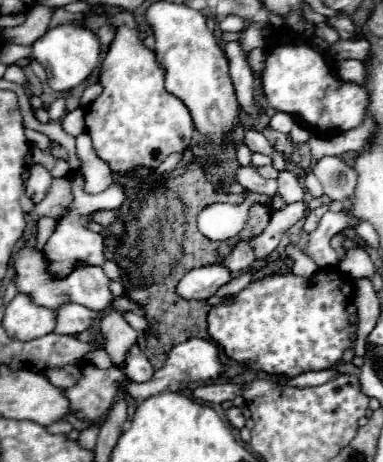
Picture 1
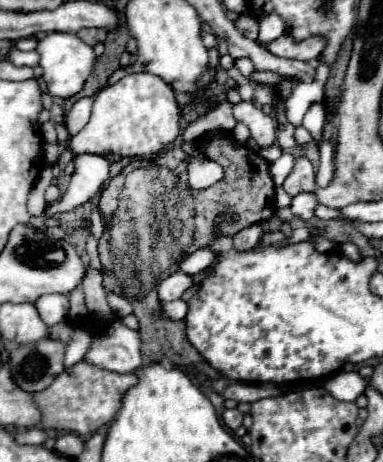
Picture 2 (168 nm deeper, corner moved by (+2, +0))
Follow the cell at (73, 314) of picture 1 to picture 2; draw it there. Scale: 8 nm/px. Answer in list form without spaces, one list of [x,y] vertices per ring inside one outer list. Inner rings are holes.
[[[42,294],[42,298],[38,298],[38,302],[34,302],[40,318],[48,324],[54,326],[62,320],[66,320],[68,310],[70,310],[70,302],[68,296],[64,294]]]

